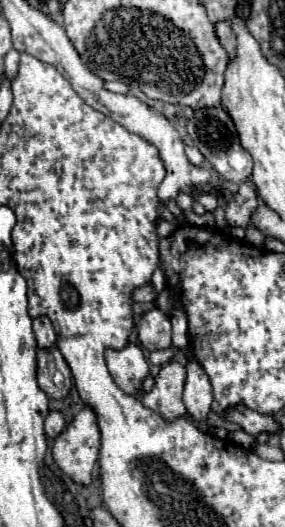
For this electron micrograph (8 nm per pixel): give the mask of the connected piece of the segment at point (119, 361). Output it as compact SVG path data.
M128 345L120 351L108 349L106 363L110 369L110 375L114 383L126 393L126 395L142 395L142 381L148 377L148 363L144 359L144 353L138 345Z

